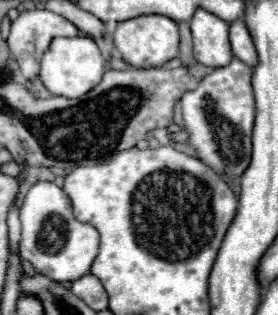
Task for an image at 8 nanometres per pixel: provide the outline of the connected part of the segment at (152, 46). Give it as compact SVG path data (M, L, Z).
M137 16L119 22L113 32L113 42L121 52L123 60L133 68L153 68L179 56L179 28L177 22L167 16Z

